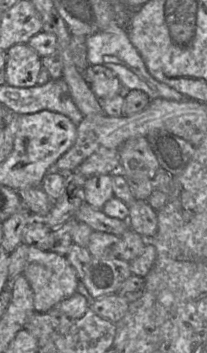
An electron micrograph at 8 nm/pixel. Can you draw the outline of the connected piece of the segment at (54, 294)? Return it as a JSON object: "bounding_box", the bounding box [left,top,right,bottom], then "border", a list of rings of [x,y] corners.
{"bounding_box":[22,246,78,313],"border":[[[28,246],[22,275],[33,291],[36,313],[46,313],[75,292],[78,277],[65,256]]]}

